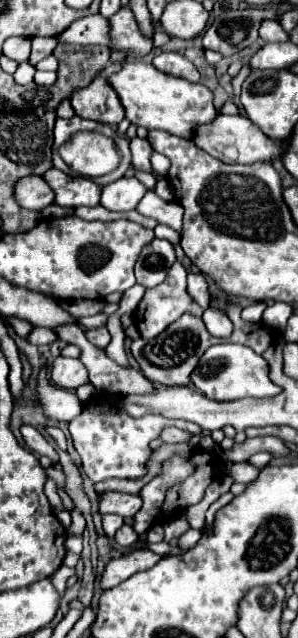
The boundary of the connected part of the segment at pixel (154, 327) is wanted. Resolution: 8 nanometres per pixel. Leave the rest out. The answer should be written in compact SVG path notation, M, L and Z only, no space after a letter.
M175 262L175 264L171 266L171 270L169 270L165 282L161 282L161 284L155 286L155 288L145 290L141 302L139 302L137 310L135 310L135 318L133 318L133 320L135 320L135 326L137 326L139 334L141 334L141 338L155 338L155 336L161 334L169 324L173 324L177 318L181 318L181 314L185 314L185 312L191 312L191 314L195 314L195 316L201 316L201 314L203 314L203 308L201 308L199 304L195 304L195 300L191 300L191 296L187 294L185 276L187 276L185 268L183 268L179 262Z

